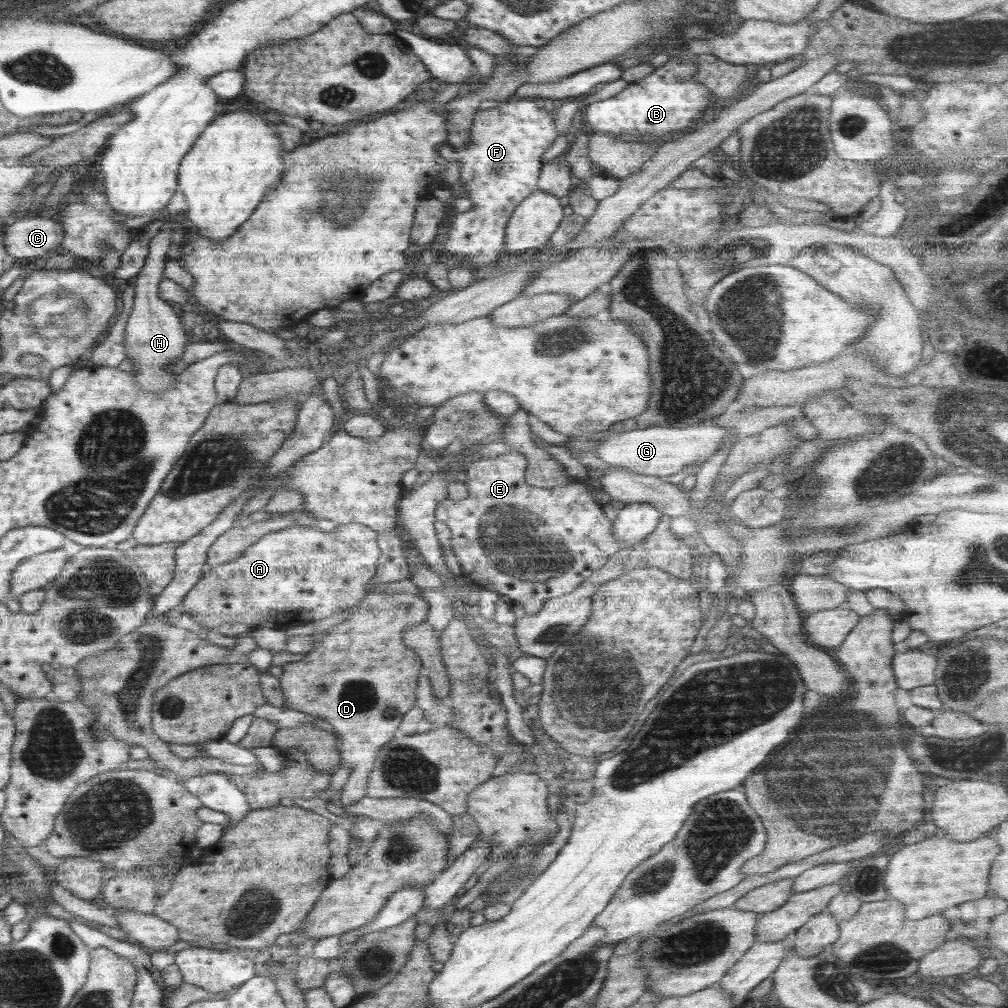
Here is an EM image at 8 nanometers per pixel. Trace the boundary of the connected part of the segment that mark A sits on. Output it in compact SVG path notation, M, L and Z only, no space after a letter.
M351 522L350 524L336 523L335 530L331 530L330 532L321 532L321 530L315 526L310 526L310 528L300 528L300 526L303 525L295 526L296 528L292 525L282 530L265 534L258 542L249 546L240 558L231 560L220 566L206 568L203 577L185 594L179 608L181 613L190 614L192 620L195 621L200 628L212 628L212 630L217 630L217 628L221 627L221 624L224 623L248 625L250 630L258 628L286 629L294 624L300 625L310 621L322 620L328 618L328 616L332 616L334 612L349 610L352 606L356 606L366 594L364 587L367 582L373 578L377 572L377 562L381 555L381 550L377 543L379 533L357 522Z

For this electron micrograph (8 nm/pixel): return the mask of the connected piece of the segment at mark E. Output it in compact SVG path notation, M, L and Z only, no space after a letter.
M511 450L508 453L496 456L494 458L476 459L471 463L468 463L468 471L465 478L468 485L469 496L460 499L459 501L453 501L446 497L437 504L436 520L443 522L450 529L451 534L451 547L454 556L460 563L461 575L467 577L472 583L484 590L491 590L492 592L499 593L503 599L510 600L511 603L519 603L523 606L524 612L528 616L532 616L542 610L547 600L568 594L573 590L576 590L577 586L580 586L595 570L604 566L608 557L612 554L616 554L619 550L623 549L623 545L617 538L611 533L612 517L607 508L598 504L593 496L591 490L586 483L581 483L584 480L569 479L562 487L548 488L532 488L528 486L525 481L525 472L527 460L522 451Z

